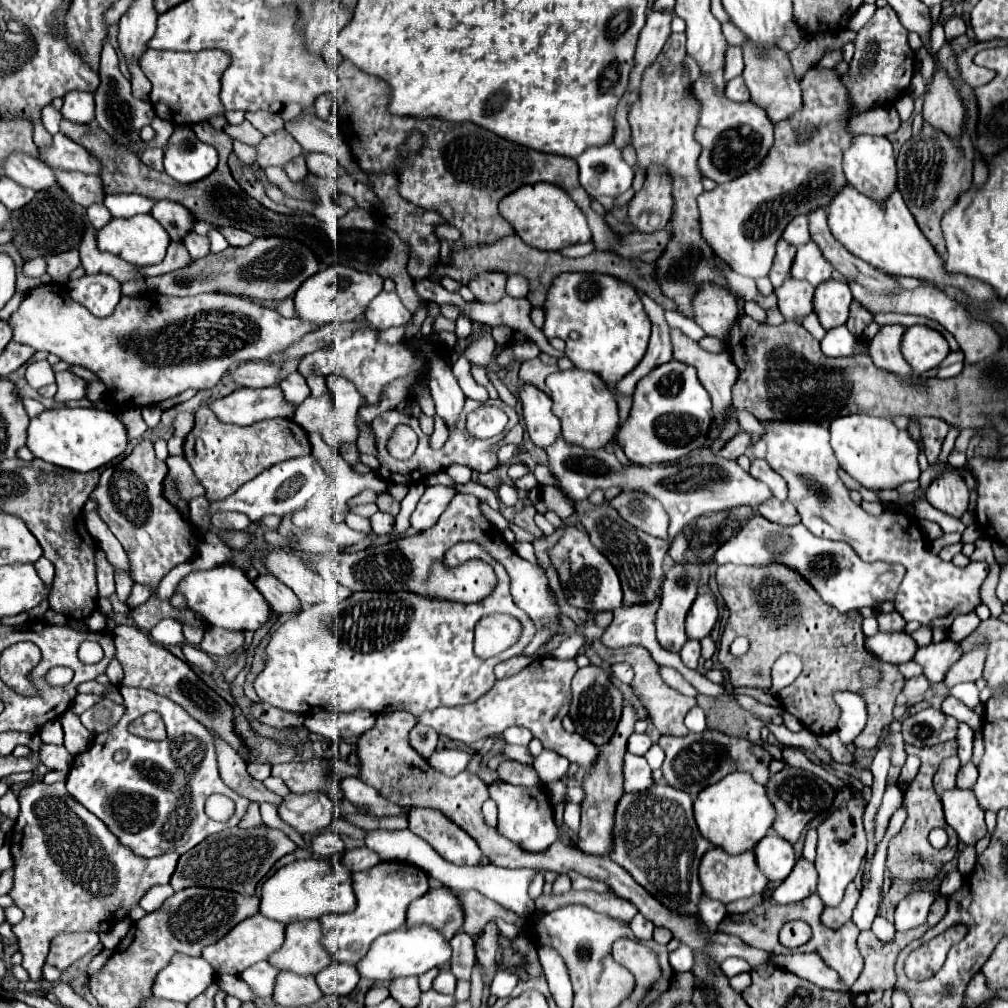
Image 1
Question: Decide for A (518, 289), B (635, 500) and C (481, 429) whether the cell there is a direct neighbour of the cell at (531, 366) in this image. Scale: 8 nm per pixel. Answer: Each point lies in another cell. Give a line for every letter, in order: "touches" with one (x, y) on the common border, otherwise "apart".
A: apart
B: apart
C: apart

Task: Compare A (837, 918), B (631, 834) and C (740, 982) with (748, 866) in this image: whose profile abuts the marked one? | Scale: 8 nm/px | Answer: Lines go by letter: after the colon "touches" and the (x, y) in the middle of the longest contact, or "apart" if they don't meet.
A: apart
B: touches (698, 868)
C: apart

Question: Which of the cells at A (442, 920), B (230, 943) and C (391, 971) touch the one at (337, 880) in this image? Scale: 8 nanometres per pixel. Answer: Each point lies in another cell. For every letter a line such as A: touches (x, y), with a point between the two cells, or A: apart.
A: apart
B: touches (271, 919)
C: apart

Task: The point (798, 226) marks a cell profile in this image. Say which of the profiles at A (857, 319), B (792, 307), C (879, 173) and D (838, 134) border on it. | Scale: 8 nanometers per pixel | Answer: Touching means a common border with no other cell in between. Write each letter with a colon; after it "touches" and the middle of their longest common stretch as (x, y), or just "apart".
A: apart
B: apart
C: apart
D: touches (791, 221)

